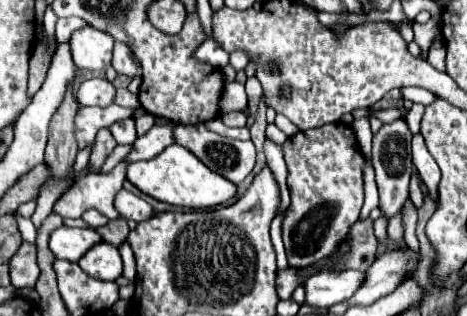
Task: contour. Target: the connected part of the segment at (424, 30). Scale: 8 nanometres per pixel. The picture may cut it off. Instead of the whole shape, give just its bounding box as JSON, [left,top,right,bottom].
[413,21,437,61]

